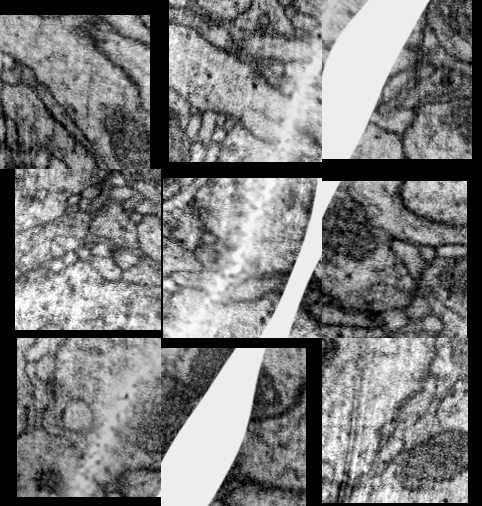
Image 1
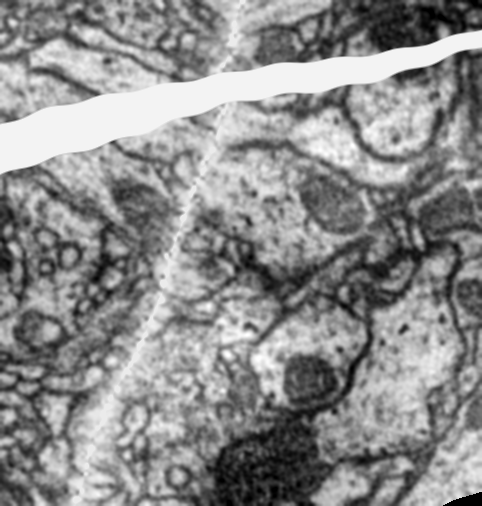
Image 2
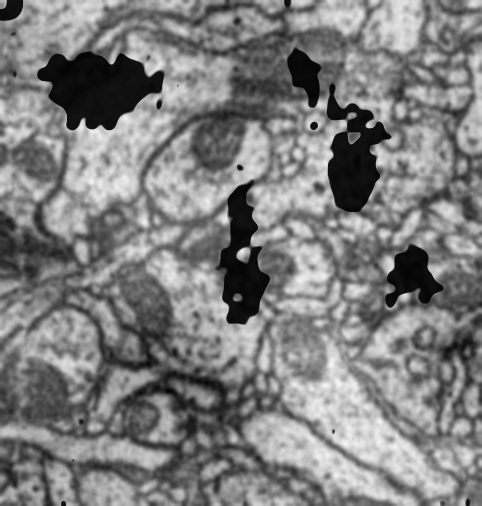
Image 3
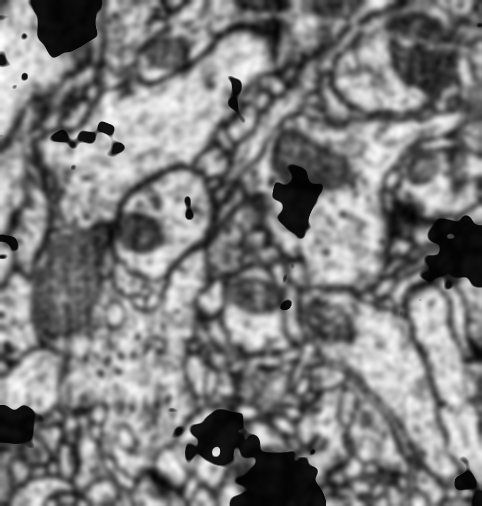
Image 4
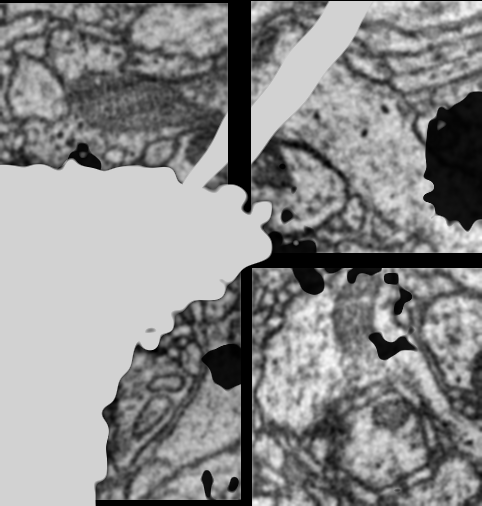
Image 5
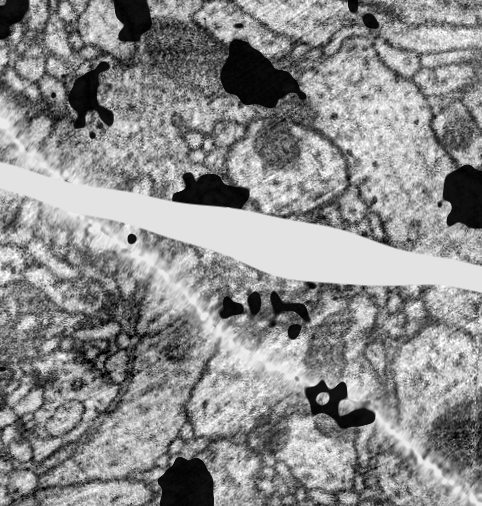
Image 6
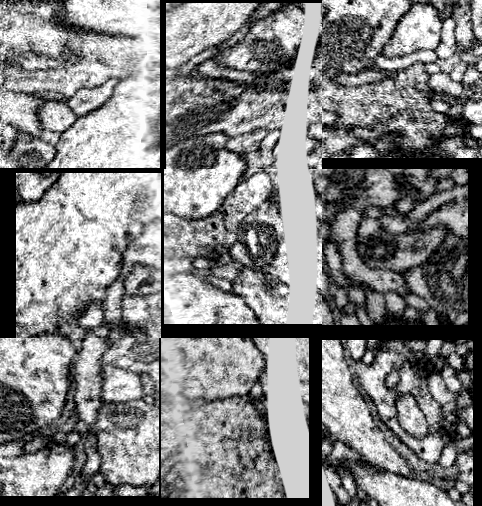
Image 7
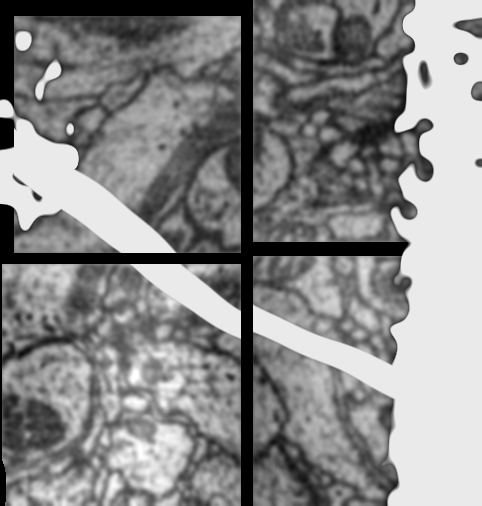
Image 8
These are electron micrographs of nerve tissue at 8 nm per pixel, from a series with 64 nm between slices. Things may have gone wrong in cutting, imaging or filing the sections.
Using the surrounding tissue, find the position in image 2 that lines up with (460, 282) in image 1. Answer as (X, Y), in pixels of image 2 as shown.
(439, 222)

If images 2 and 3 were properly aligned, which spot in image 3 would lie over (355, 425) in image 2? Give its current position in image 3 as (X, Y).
(194, 75)

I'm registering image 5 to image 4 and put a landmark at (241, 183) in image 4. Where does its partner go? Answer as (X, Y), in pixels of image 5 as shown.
(336, 240)

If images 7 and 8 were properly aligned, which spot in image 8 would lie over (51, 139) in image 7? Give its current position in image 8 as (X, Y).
(81, 138)

